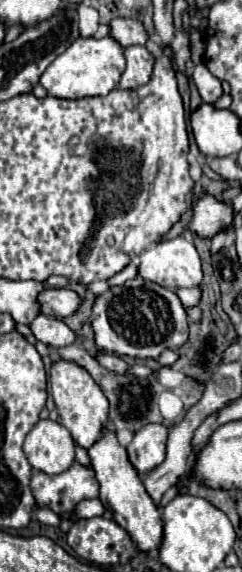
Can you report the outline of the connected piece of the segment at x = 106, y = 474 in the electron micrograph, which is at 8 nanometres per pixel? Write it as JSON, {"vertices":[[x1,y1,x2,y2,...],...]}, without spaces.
{"vertices":[[110,428,102,430,102,436,88,448,88,456,92,462,92,468,96,472,96,480,100,482,100,500,104,506,114,514,114,520,130,534,130,538,136,542,138,550,150,552,160,546,162,538,162,516,158,506,148,498,148,492,144,490,142,478,128,460,128,452,124,446,118,444,116,432]]}

